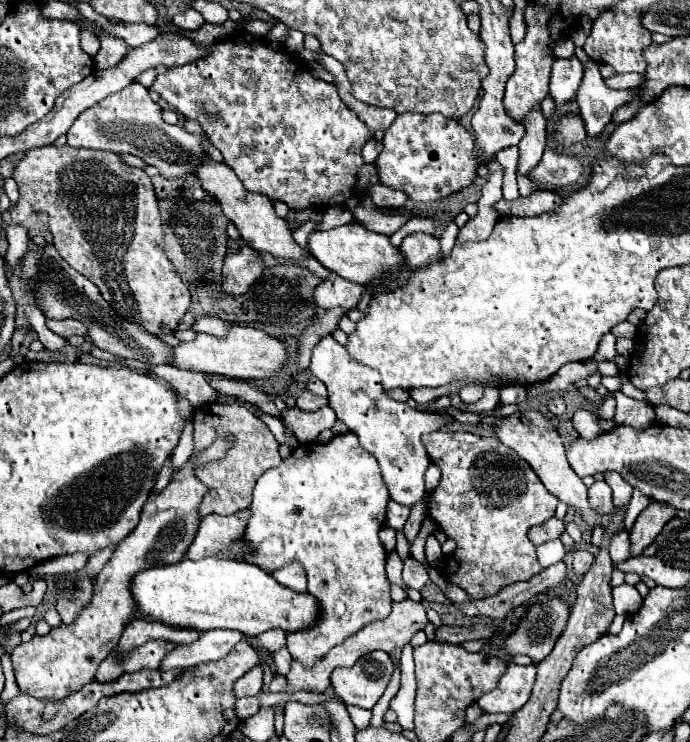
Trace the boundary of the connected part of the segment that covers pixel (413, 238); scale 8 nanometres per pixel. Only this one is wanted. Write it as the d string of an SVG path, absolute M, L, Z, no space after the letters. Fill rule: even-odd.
M412 233L402 241L400 253L404 255L404 267L414 269L426 265L432 257L440 255L440 243L434 235Z

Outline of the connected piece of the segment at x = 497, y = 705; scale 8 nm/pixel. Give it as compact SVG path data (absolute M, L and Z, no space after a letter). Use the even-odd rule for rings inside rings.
M510 663L498 687L480 695L476 705L486 713L510 715L518 711L530 699L534 677L536 677L536 665L520 667L520 665Z

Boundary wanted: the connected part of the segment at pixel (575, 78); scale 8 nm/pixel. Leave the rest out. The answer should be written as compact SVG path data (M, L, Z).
M576 57L558 59L552 65L550 97L556 101L556 105L564 105L576 97L578 87L582 83L582 75L584 75L584 67Z

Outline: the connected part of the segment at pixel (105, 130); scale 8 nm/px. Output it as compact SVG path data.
M130 83L122 91L108 95L100 103L88 107L88 111L84 111L72 123L66 137L70 147L136 155L146 165L156 167L158 173L166 179L194 173L208 157L204 151L204 143L208 139L204 135L188 133L180 125L168 125L162 119L160 105L150 99L148 89L142 87L140 83Z

